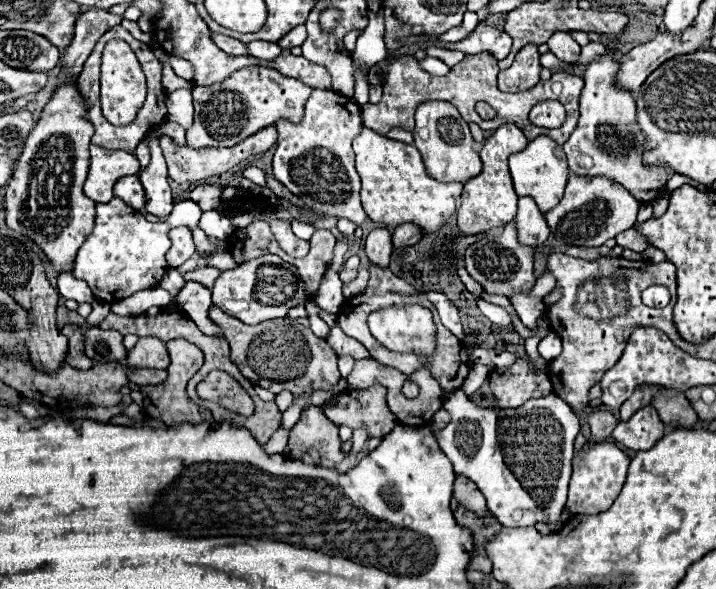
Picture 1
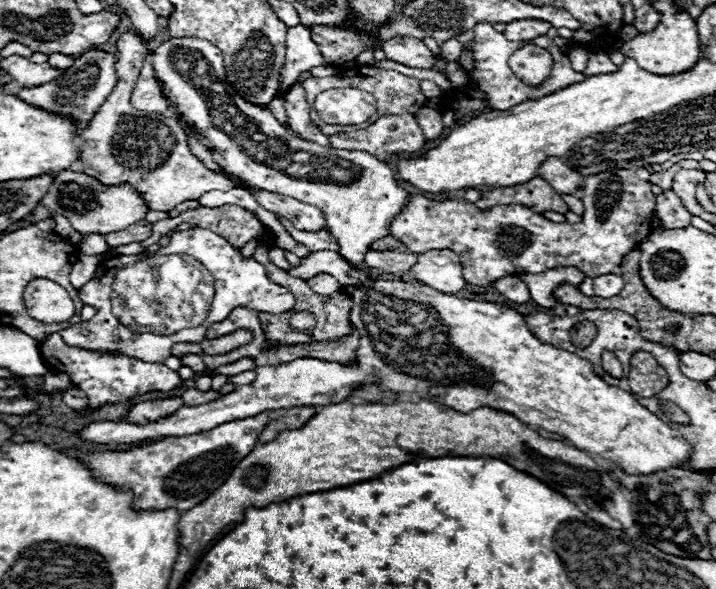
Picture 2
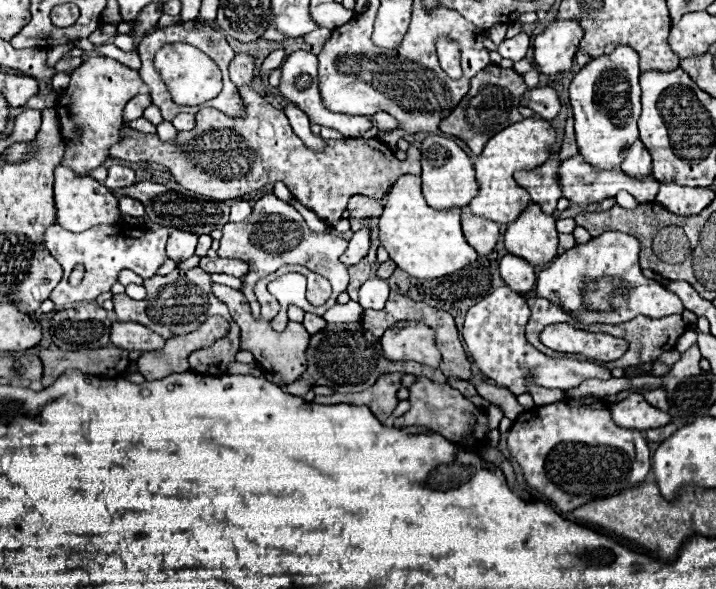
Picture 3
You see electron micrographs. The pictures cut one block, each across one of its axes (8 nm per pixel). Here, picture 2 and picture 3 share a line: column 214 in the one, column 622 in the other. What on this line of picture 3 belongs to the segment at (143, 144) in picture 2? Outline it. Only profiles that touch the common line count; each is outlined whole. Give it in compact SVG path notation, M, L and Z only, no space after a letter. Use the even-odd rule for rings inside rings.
M578 154L574 158L568 158L560 164L560 184L564 184L564 198L568 198L572 204L592 204L592 202L602 202L604 198L612 198L616 192L626 190L630 192L638 202L652 202L656 192L658 192L658 182L654 178L648 180L636 180L626 176L620 168L614 170L598 170L584 162L584 158Z

